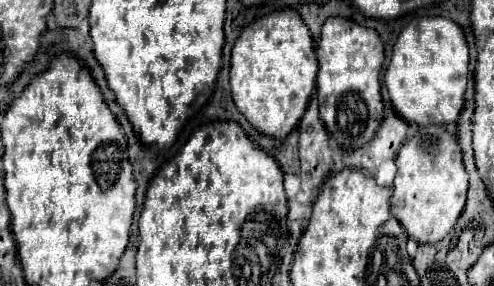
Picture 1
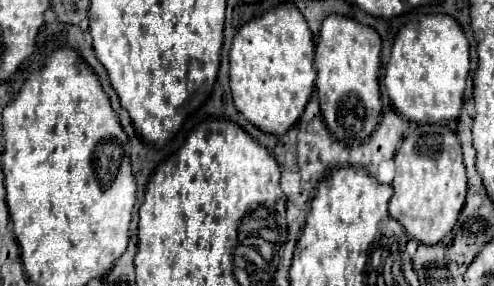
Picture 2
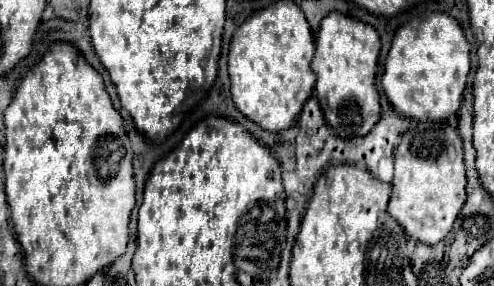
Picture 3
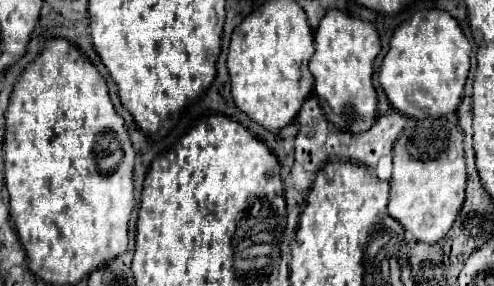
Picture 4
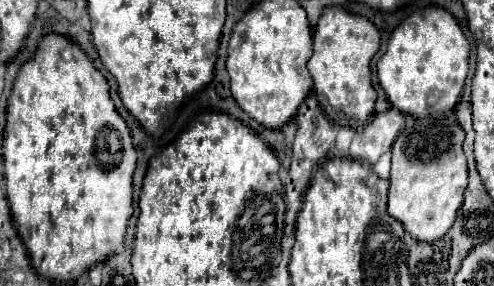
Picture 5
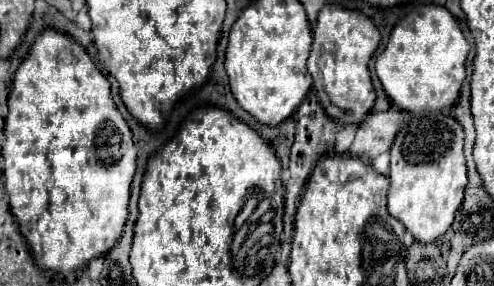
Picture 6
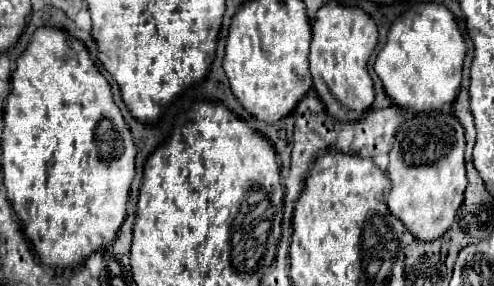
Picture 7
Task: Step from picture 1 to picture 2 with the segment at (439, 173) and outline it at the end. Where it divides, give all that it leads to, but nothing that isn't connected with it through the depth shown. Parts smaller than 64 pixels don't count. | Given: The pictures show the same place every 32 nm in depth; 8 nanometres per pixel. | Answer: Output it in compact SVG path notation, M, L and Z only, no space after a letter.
M420 124L412 136L404 138L396 156L394 194L390 214L406 228L408 236L422 244L438 244L452 232L466 200L466 170L456 132L446 124Z

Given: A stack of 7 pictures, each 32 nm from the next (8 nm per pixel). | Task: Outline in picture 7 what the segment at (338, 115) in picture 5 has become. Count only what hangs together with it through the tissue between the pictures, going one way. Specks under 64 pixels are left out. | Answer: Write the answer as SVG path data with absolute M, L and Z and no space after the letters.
M336 2L324 4L312 24L310 44L310 74L318 98L328 114L340 122L360 120L374 102L374 86L368 74L368 58L378 44L378 28L374 20L360 8L342 6Z

